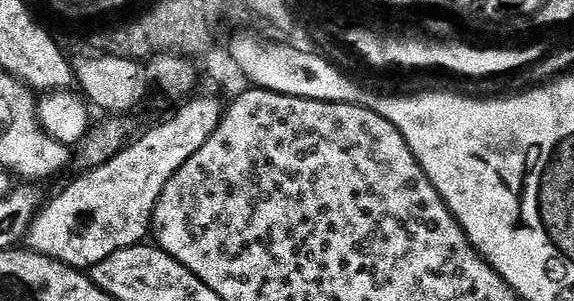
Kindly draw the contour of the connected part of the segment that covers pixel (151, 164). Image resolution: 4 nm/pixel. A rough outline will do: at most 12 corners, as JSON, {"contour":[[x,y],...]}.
{"contour":[[196,98],[41,209],[26,246],[91,268],[149,237],[226,113]]}

